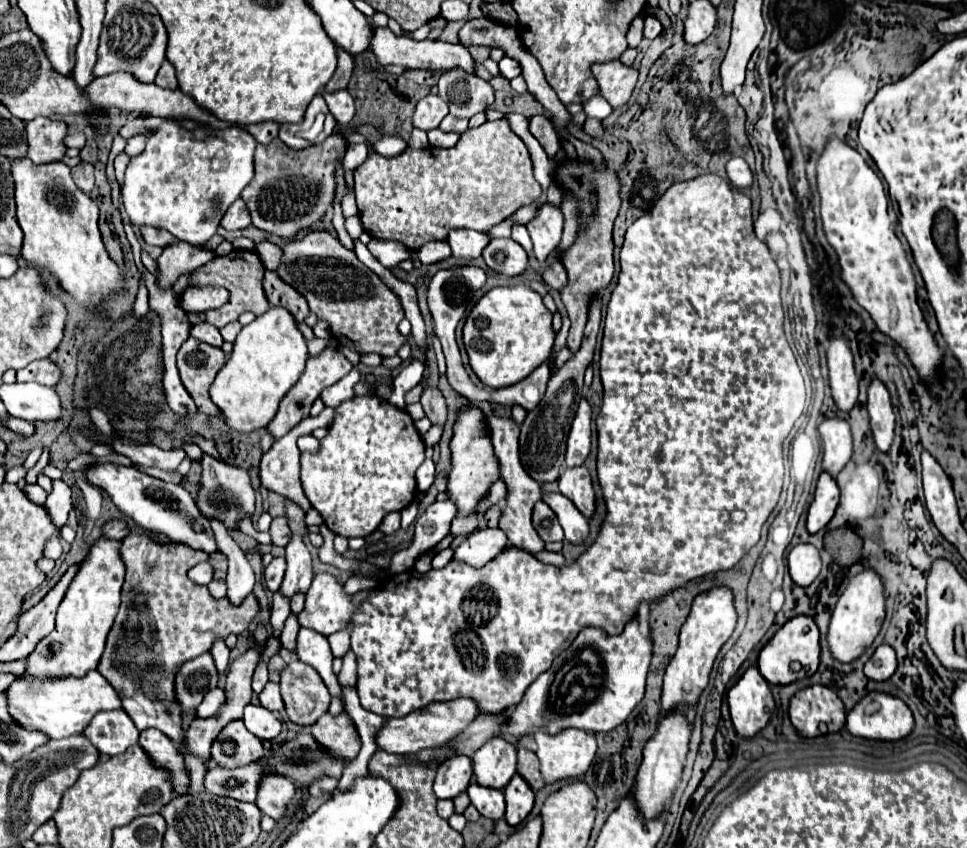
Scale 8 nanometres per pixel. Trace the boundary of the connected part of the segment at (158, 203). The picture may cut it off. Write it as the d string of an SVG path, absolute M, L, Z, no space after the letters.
M165 121L155 133L147 137L145 151L133 157L125 171L125 181L121 185L123 207L131 223L167 229L177 239L187 239L187 243L203 247L215 235L227 207L239 199L243 187L253 179L253 153L255 139L239 127L229 127L227 139L223 139L219 131L213 131L207 125L199 125L197 129L187 131L175 121Z

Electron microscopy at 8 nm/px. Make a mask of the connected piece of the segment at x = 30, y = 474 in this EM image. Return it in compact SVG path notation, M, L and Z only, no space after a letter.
M49 447L43 448L43 453L39 458L38 463L36 463L36 465L33 468L28 470L25 477L27 484L37 483L38 475L46 467L46 465L48 465L49 451L50 451Z

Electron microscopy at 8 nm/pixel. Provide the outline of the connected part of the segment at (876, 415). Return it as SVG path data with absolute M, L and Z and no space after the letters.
M873 379L869 385L869 399L867 409L871 417L871 431L873 439L879 451L887 453L893 441L893 429L895 429L895 413L891 407L891 397L885 385L879 379Z

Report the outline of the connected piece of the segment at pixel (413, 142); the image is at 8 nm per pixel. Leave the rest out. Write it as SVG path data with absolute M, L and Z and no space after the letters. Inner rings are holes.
M413 129L413 137L409 139L409 147L413 147L413 149L425 149L425 147L429 147L427 133L421 131L421 129Z

